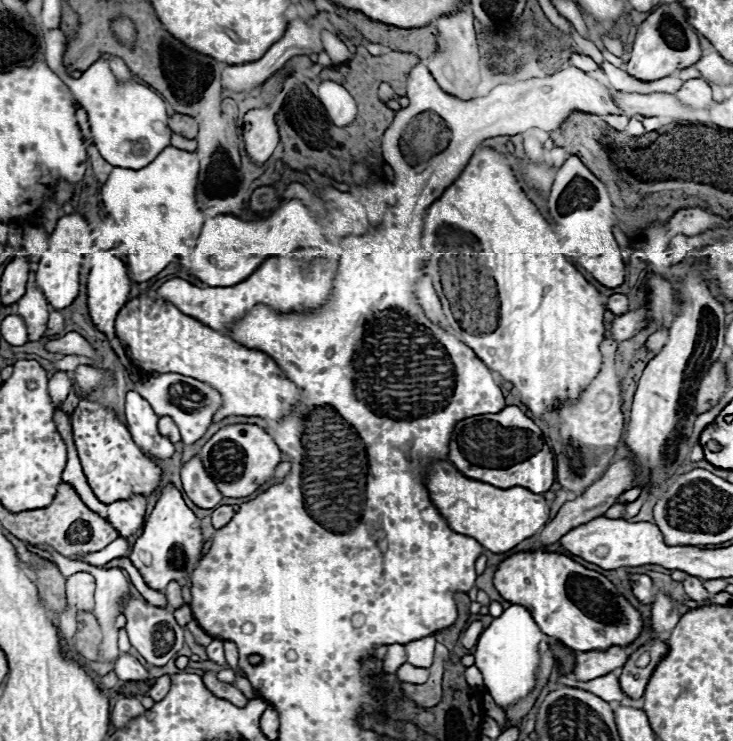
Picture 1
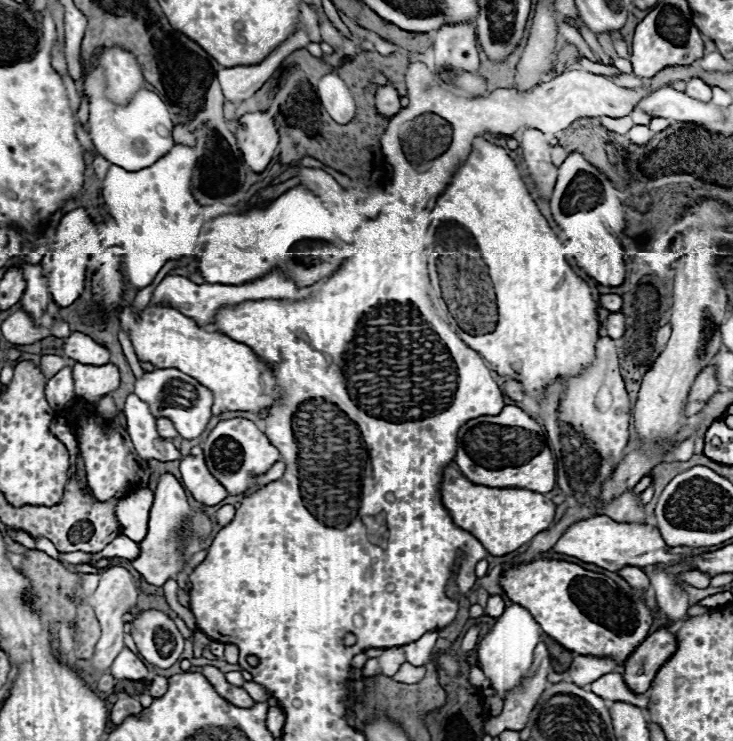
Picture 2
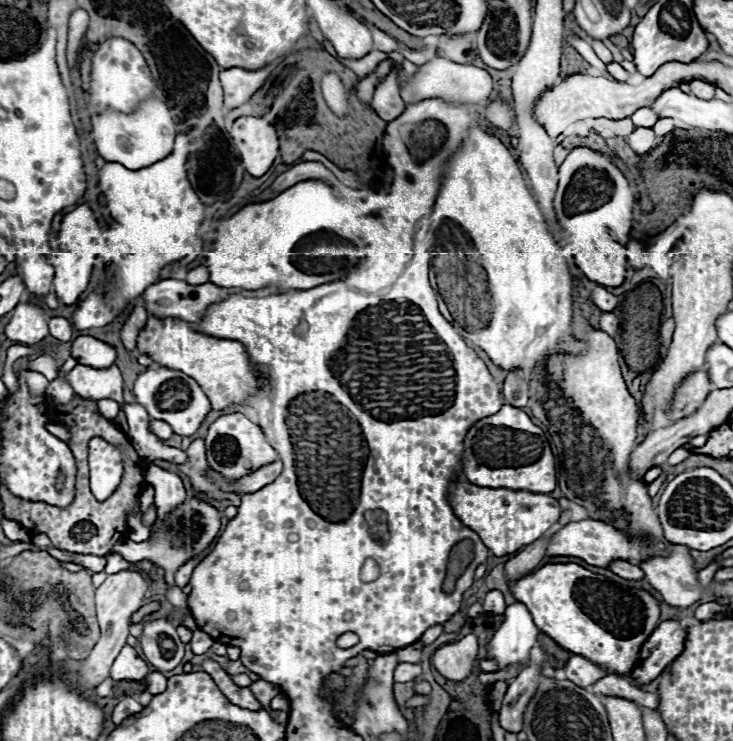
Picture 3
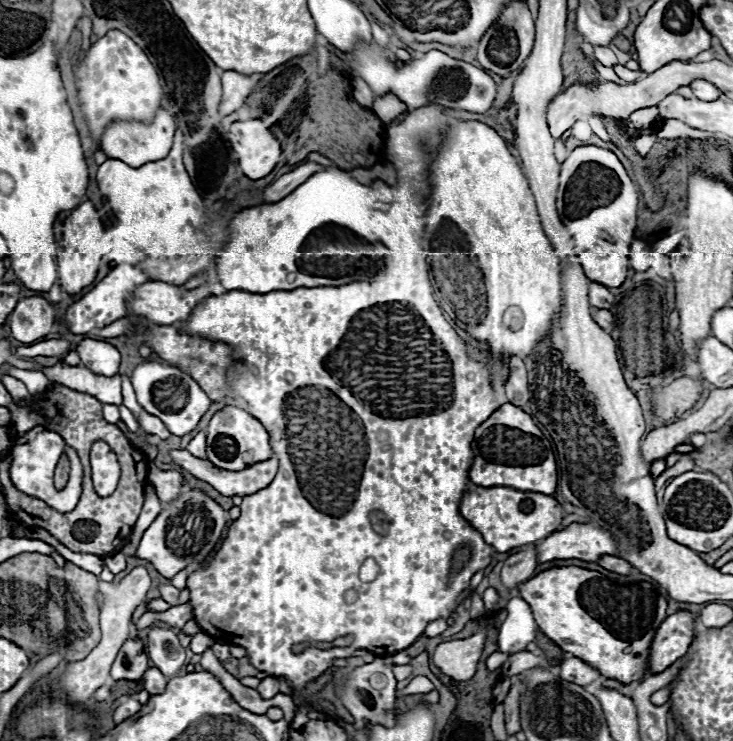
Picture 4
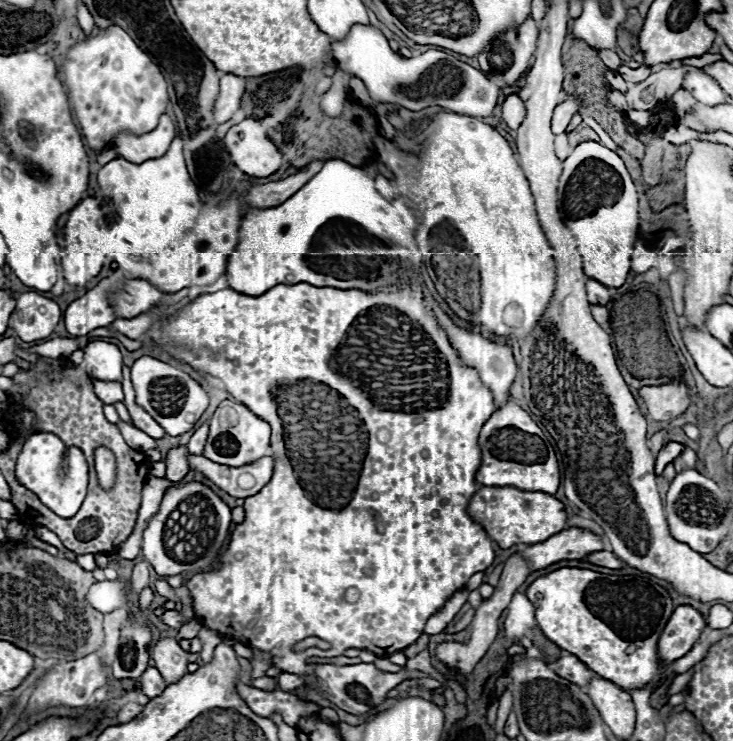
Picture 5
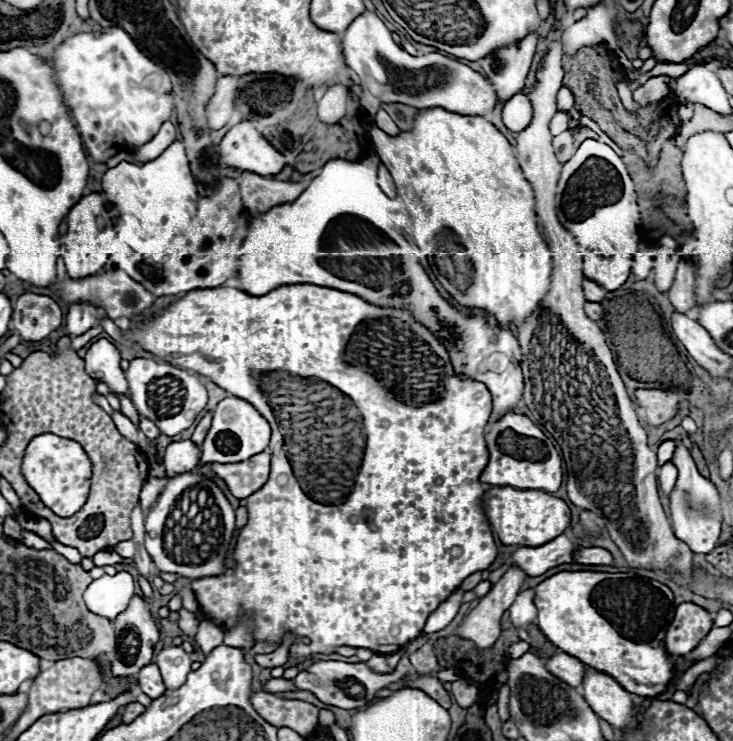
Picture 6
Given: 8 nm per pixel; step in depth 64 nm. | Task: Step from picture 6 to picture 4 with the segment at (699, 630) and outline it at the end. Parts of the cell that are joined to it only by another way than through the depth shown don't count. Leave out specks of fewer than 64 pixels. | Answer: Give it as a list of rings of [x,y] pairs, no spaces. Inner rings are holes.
[[[678,610],[664,620],[650,646],[650,674],[666,670],[672,662],[688,652],[696,634],[694,620],[696,616],[688,610]]]

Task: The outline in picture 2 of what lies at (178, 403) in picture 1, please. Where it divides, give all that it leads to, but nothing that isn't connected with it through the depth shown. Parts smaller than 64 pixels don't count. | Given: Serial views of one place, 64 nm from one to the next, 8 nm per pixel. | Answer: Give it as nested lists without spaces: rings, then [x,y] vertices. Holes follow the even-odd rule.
[[[166,368],[166,370],[152,370],[152,372],[144,372],[138,380],[136,380],[136,388],[134,394],[144,400],[150,406],[150,412],[156,418],[168,418],[172,420],[174,428],[178,430],[178,434],[182,438],[196,438],[204,432],[212,412],[212,392],[208,392],[208,388],[204,388],[200,382],[192,380],[190,376],[176,372],[176,368]]]

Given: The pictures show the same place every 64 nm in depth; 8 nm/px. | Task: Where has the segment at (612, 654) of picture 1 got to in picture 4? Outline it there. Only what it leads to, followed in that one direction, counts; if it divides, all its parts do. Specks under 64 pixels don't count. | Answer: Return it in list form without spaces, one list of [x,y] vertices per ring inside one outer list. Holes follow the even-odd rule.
[[[570,656],[570,658],[562,660],[562,664],[560,664],[560,676],[564,680],[570,680],[570,682],[578,684],[578,686],[588,686],[588,684],[592,684],[594,680],[600,678],[600,672],[596,672],[592,666],[588,666],[580,658]]]

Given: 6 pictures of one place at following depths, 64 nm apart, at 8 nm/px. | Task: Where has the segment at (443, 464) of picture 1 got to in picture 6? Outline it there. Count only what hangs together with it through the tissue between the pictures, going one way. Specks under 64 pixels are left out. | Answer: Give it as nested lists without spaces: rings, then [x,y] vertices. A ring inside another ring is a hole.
[[[492,488],[484,494],[482,506],[486,518],[492,524],[494,534],[506,546],[542,546],[556,536],[560,536],[570,526],[570,508],[568,504],[544,490],[518,490],[518,488]]]

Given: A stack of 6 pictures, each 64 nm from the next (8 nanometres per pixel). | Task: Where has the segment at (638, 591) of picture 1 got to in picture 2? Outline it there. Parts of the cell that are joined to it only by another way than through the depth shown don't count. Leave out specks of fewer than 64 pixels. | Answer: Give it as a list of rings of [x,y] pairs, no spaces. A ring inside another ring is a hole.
[[[624,566],[624,568],[620,568],[620,570],[618,570],[618,574],[620,574],[628,584],[632,584],[634,588],[646,590],[646,588],[650,586],[648,576],[646,576],[640,568],[636,568],[636,566]]]

